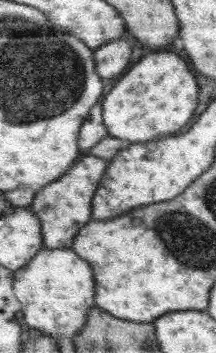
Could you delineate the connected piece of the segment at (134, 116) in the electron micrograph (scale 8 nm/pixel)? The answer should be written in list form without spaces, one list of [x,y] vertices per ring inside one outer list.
[[[170,52],[144,56],[122,82],[103,100],[105,123],[112,136],[122,136],[128,144],[151,140],[178,132],[198,106],[198,84],[186,62]]]

